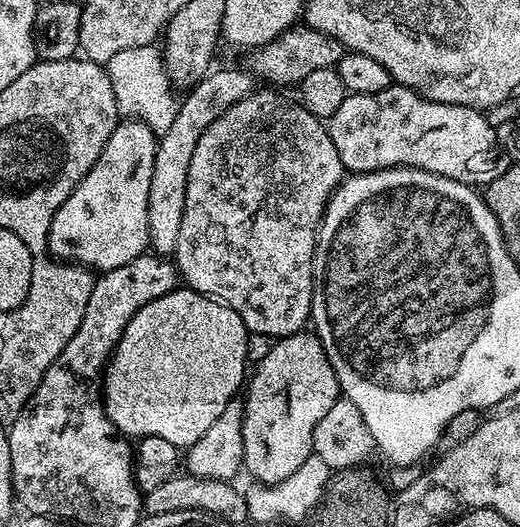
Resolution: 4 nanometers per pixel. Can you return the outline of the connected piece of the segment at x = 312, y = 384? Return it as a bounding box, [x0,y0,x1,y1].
[244,331,341,484]

